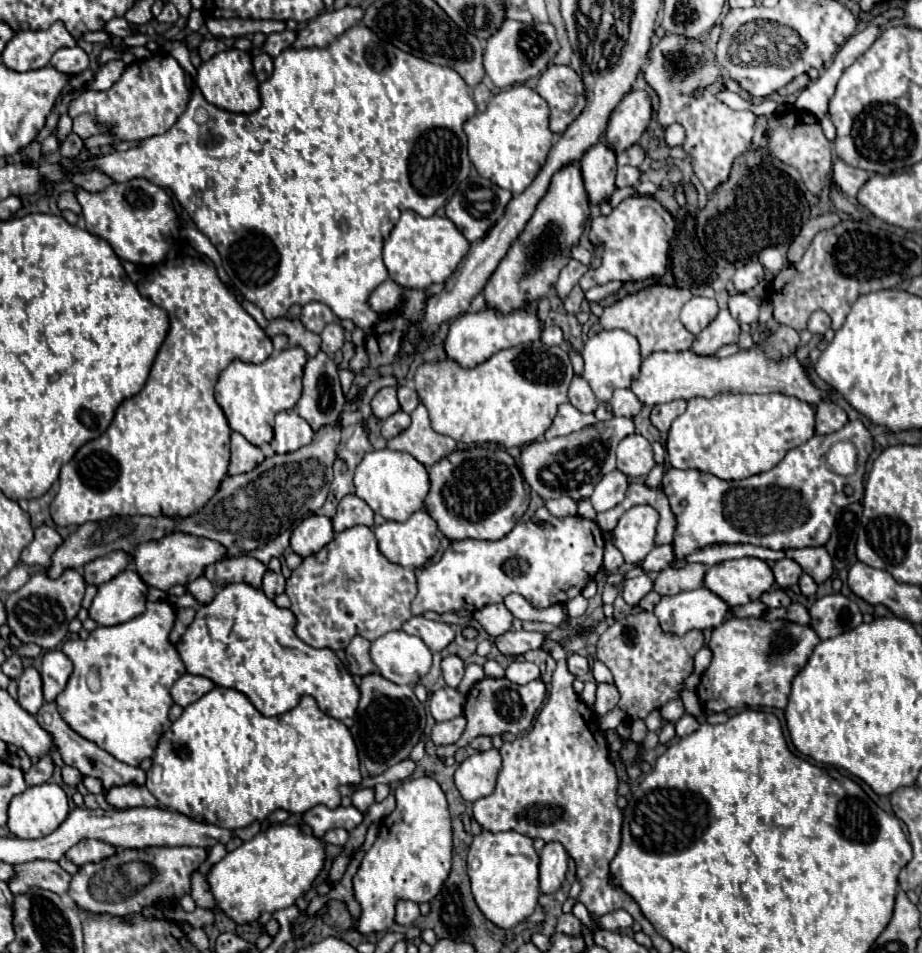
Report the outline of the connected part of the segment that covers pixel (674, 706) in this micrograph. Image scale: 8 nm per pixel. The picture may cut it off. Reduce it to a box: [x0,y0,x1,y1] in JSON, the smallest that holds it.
[661,698,685,722]

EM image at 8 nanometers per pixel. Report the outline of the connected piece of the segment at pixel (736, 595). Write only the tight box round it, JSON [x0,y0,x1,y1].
[703,558,773,606]

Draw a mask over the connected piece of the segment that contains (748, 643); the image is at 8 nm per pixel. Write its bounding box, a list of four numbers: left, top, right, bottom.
[697,618,819,712]

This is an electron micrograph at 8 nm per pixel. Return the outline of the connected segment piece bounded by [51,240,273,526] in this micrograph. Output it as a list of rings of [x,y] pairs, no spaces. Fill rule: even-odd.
[[[175,242],[165,260],[147,272],[139,284],[139,292],[167,310],[171,324],[169,334],[159,348],[145,388],[117,408],[103,436],[81,446],[71,462],[61,468],[59,490],[51,502],[51,518],[57,526],[79,526],[111,516],[137,514],[187,518],[187,514],[195,514],[199,506],[205,506],[215,496],[215,490],[219,490],[219,482],[223,482],[229,468],[231,428],[213,396],[217,378],[233,360],[259,364],[273,352],[271,340],[219,280],[213,262],[187,242]]]

